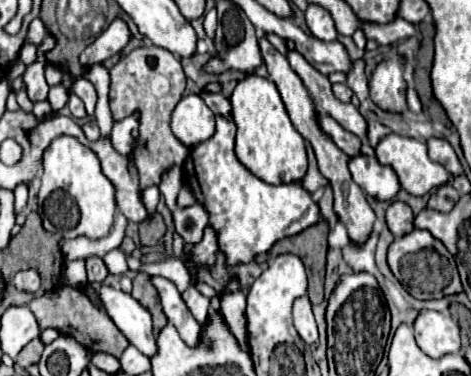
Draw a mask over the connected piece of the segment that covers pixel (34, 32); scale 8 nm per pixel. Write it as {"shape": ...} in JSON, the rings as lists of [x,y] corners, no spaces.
{"shape":[[[37,17],[37,19],[33,19],[31,25],[29,25],[29,33],[27,33],[27,39],[25,39],[25,41],[27,41],[27,43],[35,43],[35,45],[39,45],[39,43],[43,41],[45,33],[47,33],[45,23]]]}

